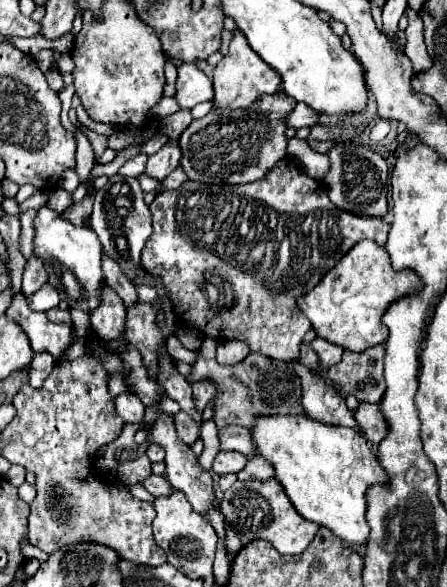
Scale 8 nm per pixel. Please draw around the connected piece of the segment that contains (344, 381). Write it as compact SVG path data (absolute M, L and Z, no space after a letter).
M384 344L366 348L364 352L344 350L342 362L328 370L328 378L346 394L364 402L380 402L384 394L382 378Z

